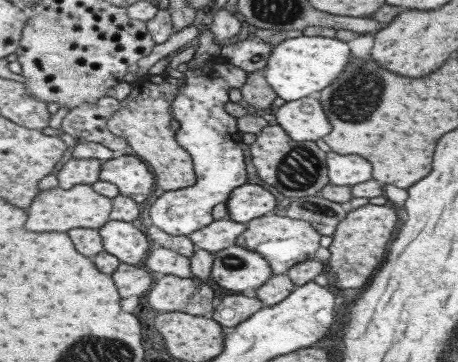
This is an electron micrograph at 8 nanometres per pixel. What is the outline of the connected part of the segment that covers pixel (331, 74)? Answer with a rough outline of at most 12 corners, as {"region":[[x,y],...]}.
{"region":[[299,35],[273,45],[264,78],[289,102],[343,71],[342,40]]}

